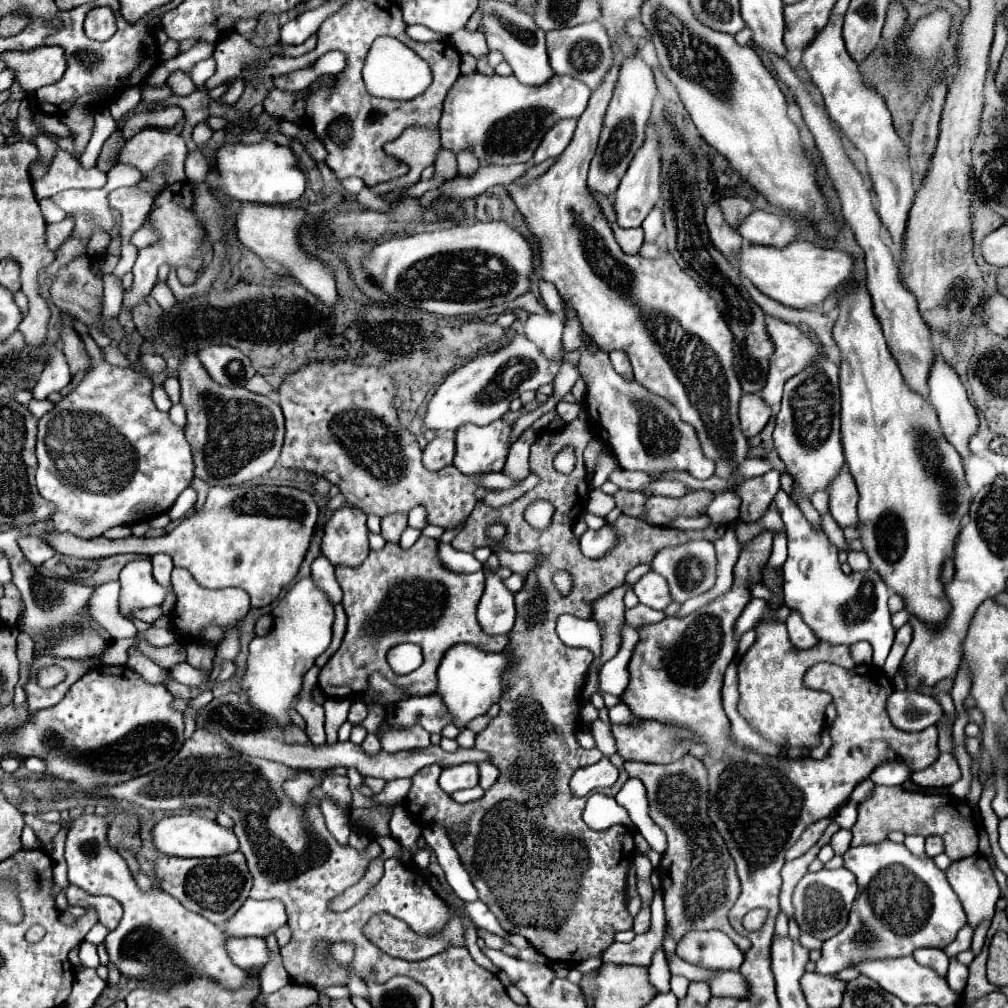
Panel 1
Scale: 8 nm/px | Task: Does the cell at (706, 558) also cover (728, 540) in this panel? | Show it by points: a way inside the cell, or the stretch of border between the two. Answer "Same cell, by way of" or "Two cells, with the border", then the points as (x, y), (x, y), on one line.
Two cells, with the border (682, 604), (688, 599), (709, 591), (716, 584), (718, 559), (713, 542)

